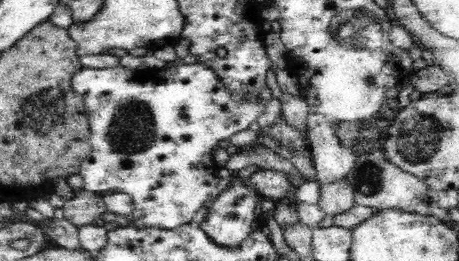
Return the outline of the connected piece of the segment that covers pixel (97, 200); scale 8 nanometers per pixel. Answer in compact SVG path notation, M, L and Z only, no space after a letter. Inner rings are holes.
M84 189L76 190L74 197L63 203L64 218L76 227L93 224L106 212L103 196Z

